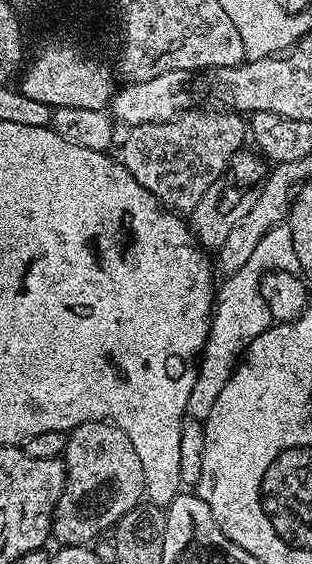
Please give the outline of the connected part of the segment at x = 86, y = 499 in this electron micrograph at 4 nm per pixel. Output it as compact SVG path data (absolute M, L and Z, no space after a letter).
M114 422L83 423L80 427L74 427L67 435L67 447L63 450L61 463L65 471L67 467L67 480L61 483L61 490L51 507L50 538L56 539L56 544L81 547L98 540L99 531L110 532L119 518L144 498L141 457L137 457L133 441L129 441L129 437L125 437L125 433L117 429Z

